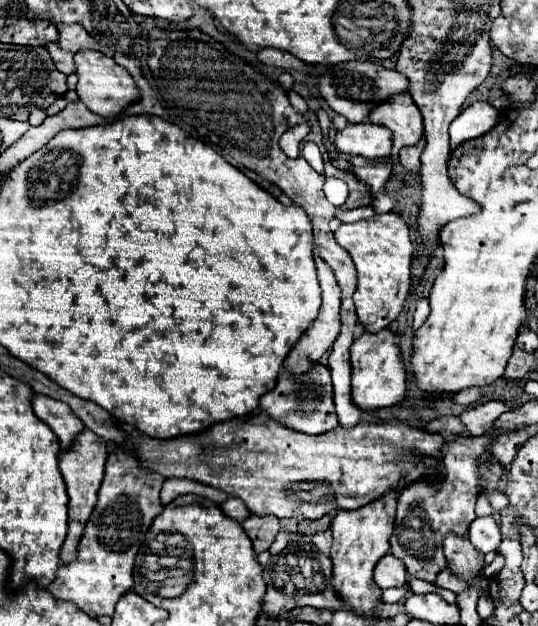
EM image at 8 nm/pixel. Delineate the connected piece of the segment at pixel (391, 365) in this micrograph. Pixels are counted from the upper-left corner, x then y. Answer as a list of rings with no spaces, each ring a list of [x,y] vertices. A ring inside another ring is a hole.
[[[382,328],[382,332],[374,334],[364,330],[352,344],[352,400],[364,410],[394,406],[406,396],[406,370],[402,362],[402,350],[396,340],[396,332]]]

